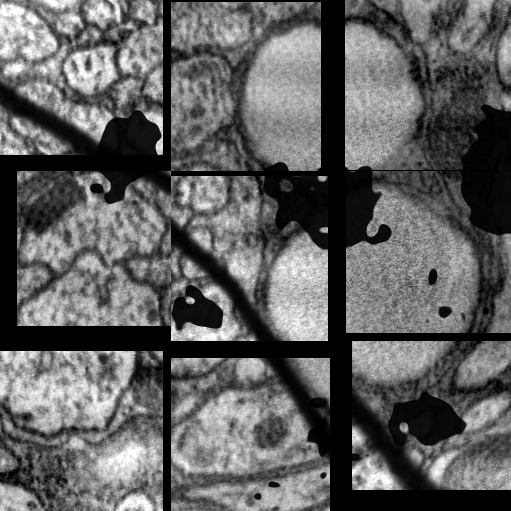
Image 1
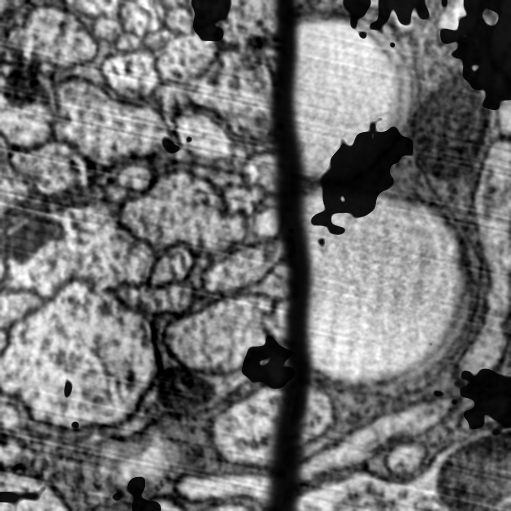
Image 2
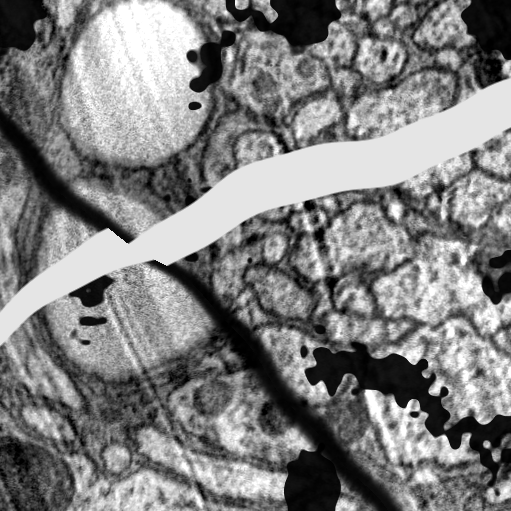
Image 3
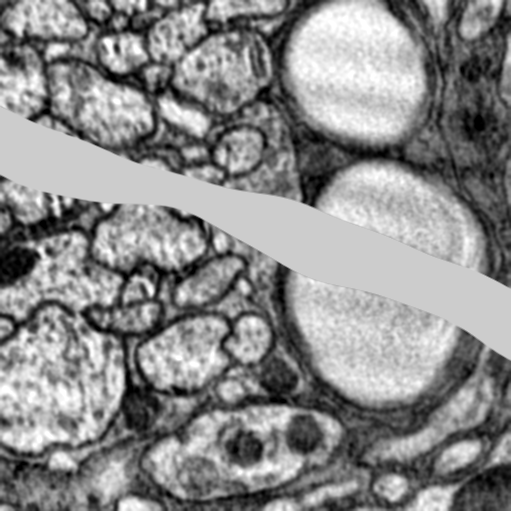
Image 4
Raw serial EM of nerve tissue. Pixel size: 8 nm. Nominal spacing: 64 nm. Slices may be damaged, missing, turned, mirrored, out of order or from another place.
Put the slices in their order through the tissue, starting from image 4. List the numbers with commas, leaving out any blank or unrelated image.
4, 3, 1, 2

